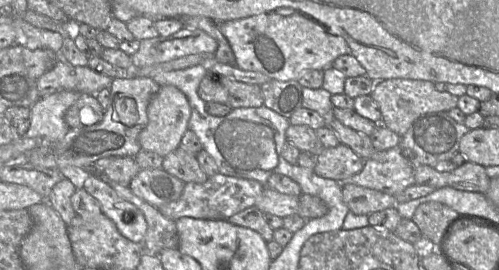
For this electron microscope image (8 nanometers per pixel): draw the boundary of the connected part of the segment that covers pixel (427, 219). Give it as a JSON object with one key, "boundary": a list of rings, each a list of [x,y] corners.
{"boundary":[[[425,202],[417,207],[412,221],[417,224],[422,237],[431,240],[438,248],[447,230],[460,219],[457,214],[442,203]]]}

